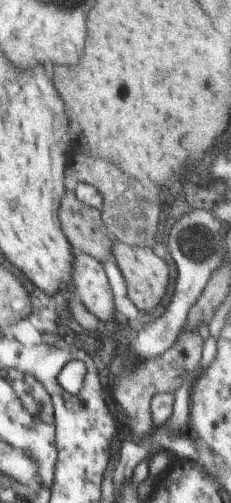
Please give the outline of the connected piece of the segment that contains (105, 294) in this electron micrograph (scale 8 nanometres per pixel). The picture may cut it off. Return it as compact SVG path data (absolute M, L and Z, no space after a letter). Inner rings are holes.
M73 248L72 280L75 295L99 320L113 322L116 316L114 295L103 264L85 252Z

